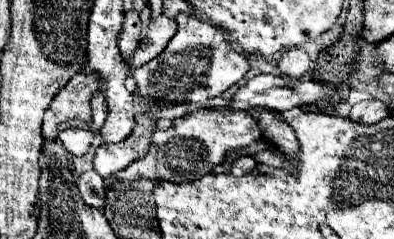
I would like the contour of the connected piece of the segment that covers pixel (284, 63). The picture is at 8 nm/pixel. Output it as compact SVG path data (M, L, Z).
M298 47L289 49L279 59L279 68L291 78L299 78L301 74L307 72L307 68L310 66L311 60L309 56Z

